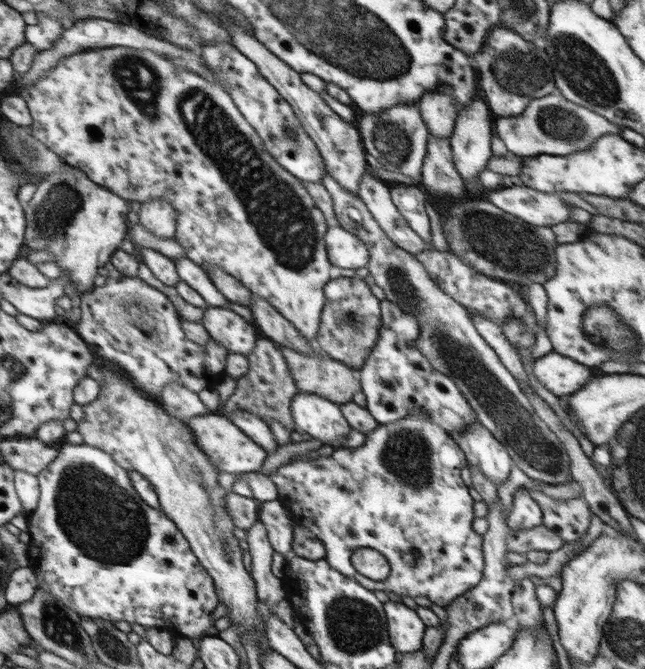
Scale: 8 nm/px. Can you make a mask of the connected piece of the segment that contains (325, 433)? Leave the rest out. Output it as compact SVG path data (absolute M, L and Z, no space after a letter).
M300 392L293 402L293 413L296 422L298 423L298 430L307 432L312 437L322 440L323 444L331 445L334 448L342 447L341 444L346 440L348 434L353 429L346 420L341 407L334 404L334 401L326 400L325 397L317 394L310 394L309 392Z

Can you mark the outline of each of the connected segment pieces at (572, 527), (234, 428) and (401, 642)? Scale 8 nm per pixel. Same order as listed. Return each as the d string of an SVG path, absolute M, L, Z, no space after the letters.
M520 489L528 492L528 496L540 506L543 526L556 532L567 545L581 540L580 537L588 531L591 512L582 496L567 501L554 500L538 490Z
M211 412L200 418L192 418L190 424L194 424L194 430L198 434L198 443L206 448L206 454L222 472L235 472L236 474L251 473L255 475L270 458L270 451L264 445L258 444L253 437L248 436L230 416L223 412Z
M388 601L383 607L388 615L390 644L403 653L421 650L426 626L418 614L404 603Z

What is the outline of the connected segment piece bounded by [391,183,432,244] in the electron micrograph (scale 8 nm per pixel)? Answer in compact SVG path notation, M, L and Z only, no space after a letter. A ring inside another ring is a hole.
M399 183L391 186L391 199L402 216L408 221L410 228L426 244L431 244L432 232L424 205L424 202L430 198L426 191L419 185L409 186Z

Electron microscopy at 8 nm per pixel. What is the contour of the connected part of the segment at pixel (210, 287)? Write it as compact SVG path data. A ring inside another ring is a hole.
M190 257L175 261L181 273L181 280L188 282L192 288L198 290L206 298L210 306L228 307L230 305L227 296L220 291L206 268L194 262Z

